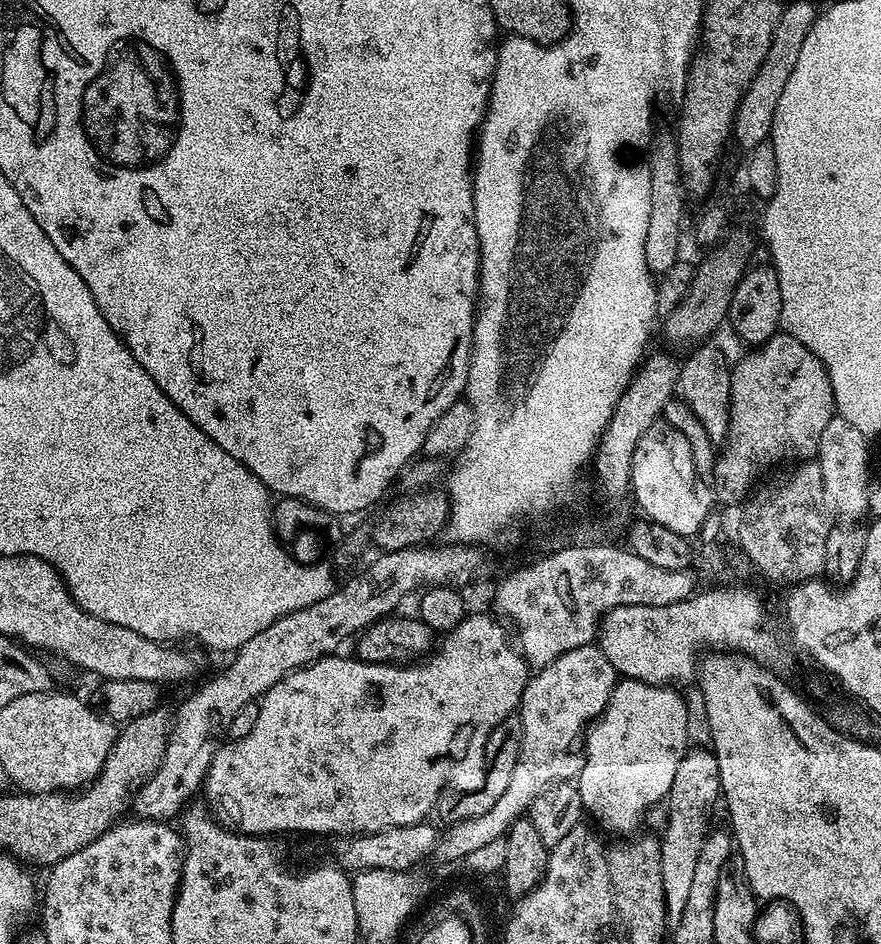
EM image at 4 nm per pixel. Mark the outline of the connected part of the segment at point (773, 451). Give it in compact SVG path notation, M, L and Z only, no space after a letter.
M777 334L759 345L749 356L735 361L731 369L730 410L728 411L728 434L716 457L716 465L710 477L710 487L715 499L724 504L743 505L754 485L756 475L772 468L775 464L790 462L807 462L815 457L818 440L822 430L834 415L836 403L830 386L828 372L822 362L798 338L787 334Z

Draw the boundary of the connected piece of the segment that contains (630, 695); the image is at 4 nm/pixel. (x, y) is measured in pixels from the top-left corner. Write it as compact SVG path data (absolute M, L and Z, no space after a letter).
M627 678L621 679L617 683L616 689L612 691L612 697L606 706L606 710L600 715L599 720L591 725L584 741L584 765L578 777L578 787L585 813L589 817L592 815L602 827L609 828L612 832L632 832L643 822L648 808L654 807L659 800L661 803L667 797L670 786L674 782L674 774L678 774L678 762L682 762L685 752L689 751L690 748L690 743L688 744L688 708L684 705L683 698L676 692L679 691L672 686L647 684L641 680L629 680Z

